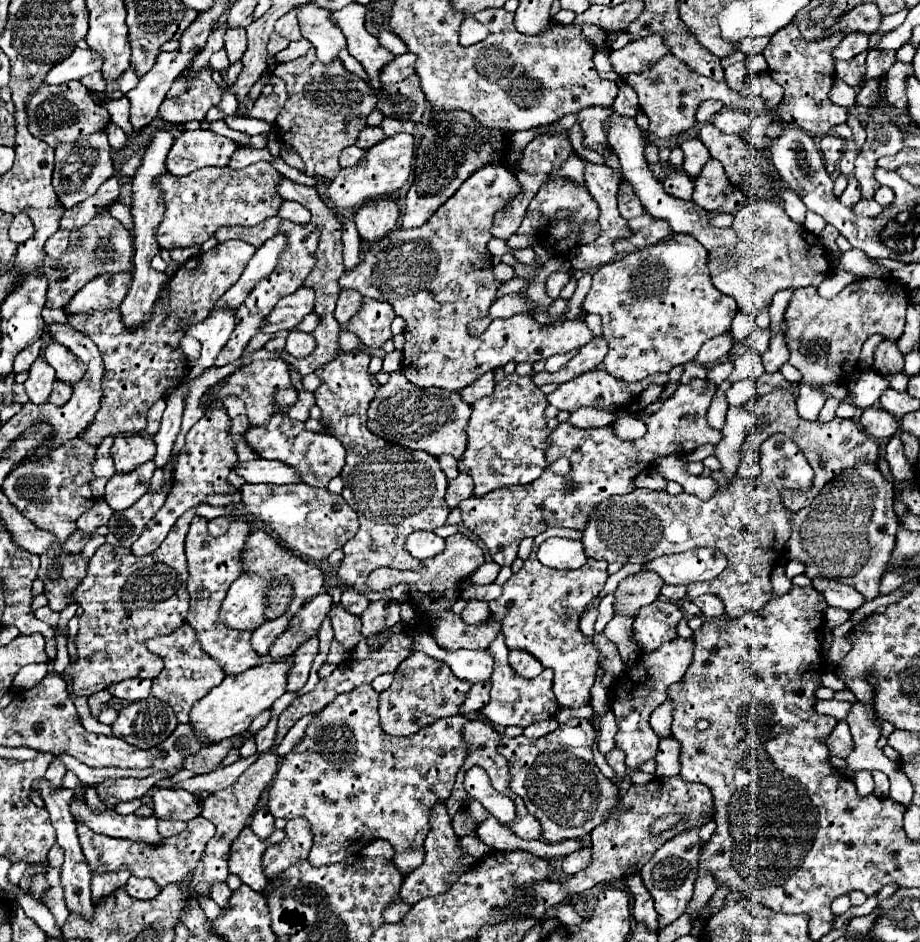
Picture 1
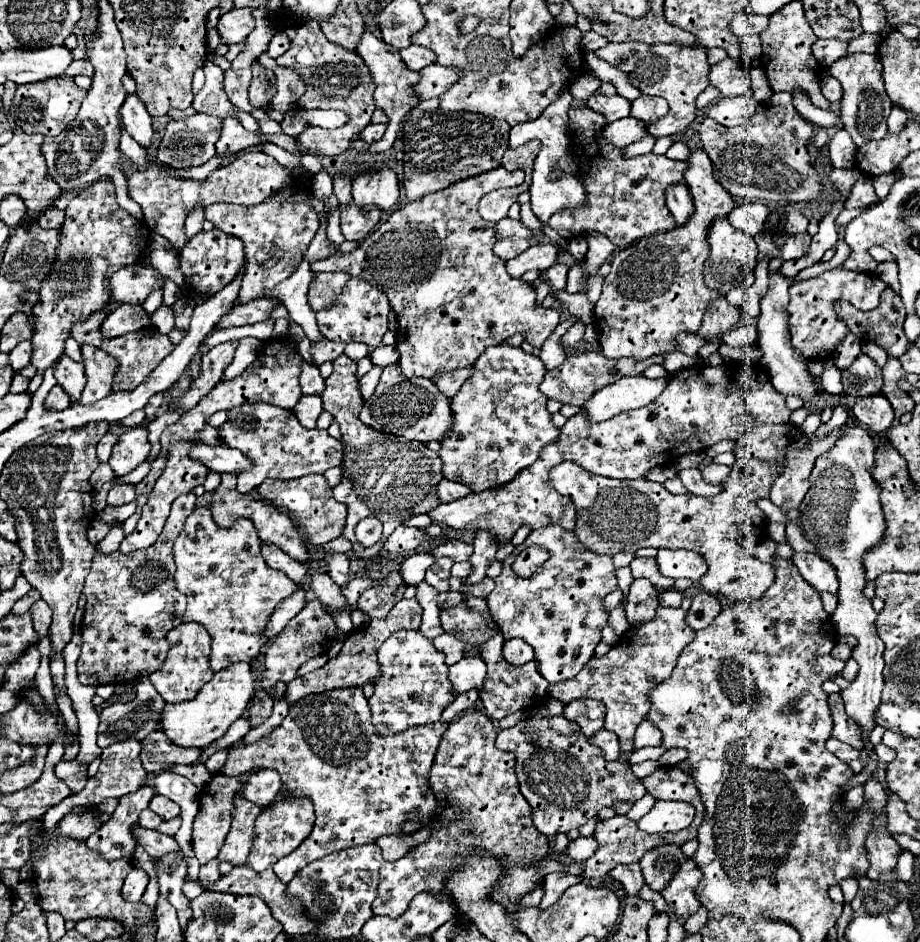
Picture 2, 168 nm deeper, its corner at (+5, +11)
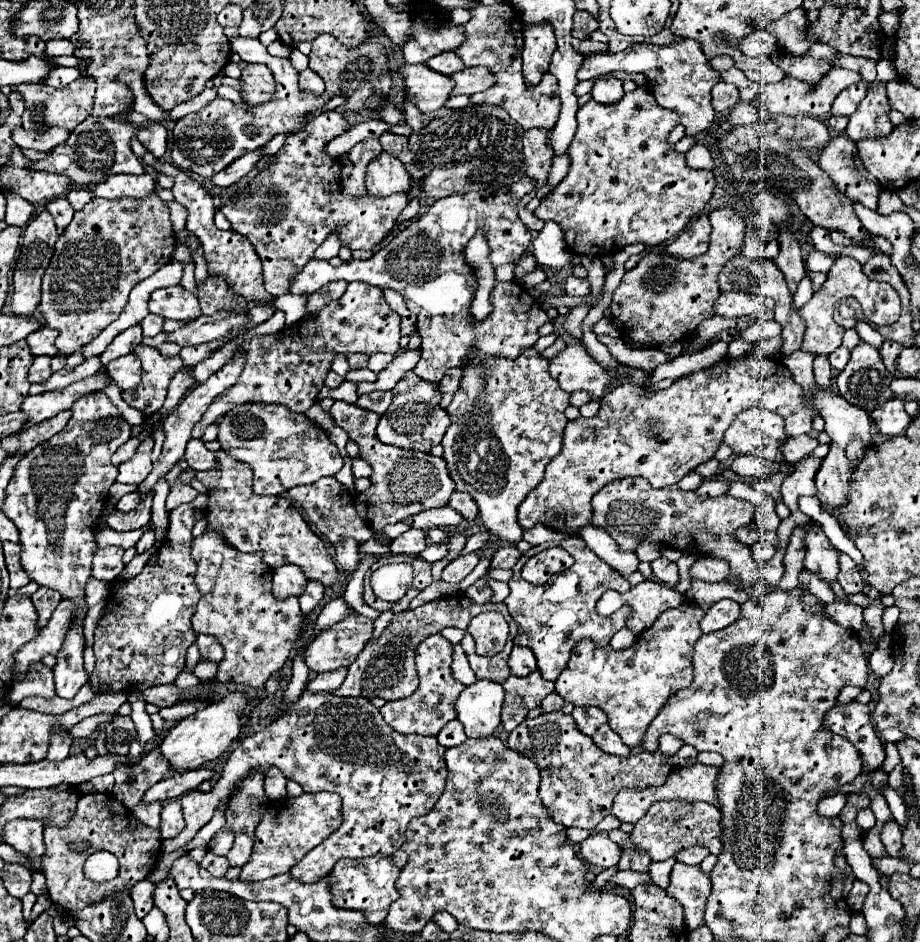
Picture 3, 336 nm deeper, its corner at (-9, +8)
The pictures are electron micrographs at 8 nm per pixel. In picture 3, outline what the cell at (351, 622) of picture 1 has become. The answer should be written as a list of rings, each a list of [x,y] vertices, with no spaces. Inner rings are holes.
[[[218,450],[218,468],[196,472],[196,478],[208,488],[206,506],[206,530],[218,532],[226,544],[240,552],[262,552],[264,564],[278,568],[282,564],[300,566],[308,580],[318,580],[324,586],[336,582],[338,570],[328,554],[326,542],[316,536],[304,522],[302,514],[284,496],[258,496],[252,492],[252,472],[246,464],[230,458],[226,452]]]

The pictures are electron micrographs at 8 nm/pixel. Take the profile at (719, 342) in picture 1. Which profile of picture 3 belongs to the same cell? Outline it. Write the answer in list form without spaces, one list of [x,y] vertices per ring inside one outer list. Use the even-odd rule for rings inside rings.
[[[722,292],[714,304],[714,312],[724,318],[742,318],[752,316],[764,306],[764,298],[756,294],[742,292]]]

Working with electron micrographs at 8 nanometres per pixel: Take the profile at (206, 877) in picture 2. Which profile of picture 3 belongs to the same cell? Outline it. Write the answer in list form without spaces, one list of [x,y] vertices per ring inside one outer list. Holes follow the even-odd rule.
[[[208,852],[204,858],[202,858],[202,868],[206,868],[208,872],[212,872],[214,876],[218,876],[218,878],[222,878],[224,874],[226,874],[226,870],[228,870],[228,860],[226,858],[222,858],[222,856],[214,856],[212,852]]]

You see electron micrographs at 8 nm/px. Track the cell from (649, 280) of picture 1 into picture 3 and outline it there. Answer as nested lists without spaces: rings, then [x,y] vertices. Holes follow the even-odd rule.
[[[718,208],[710,214],[712,234],[710,234],[710,248],[706,254],[694,258],[694,260],[678,260],[672,256],[666,256],[664,252],[648,252],[640,258],[638,266],[628,270],[616,288],[612,296],[612,316],[620,322],[624,336],[628,334],[630,340],[642,344],[642,346],[656,346],[656,344],[672,344],[676,340],[688,338],[690,332],[698,328],[698,324],[706,318],[714,316],[714,302],[720,296],[718,290],[718,274],[726,266],[726,260],[732,260],[736,254],[742,252],[744,246],[744,232],[746,224],[742,216],[730,208]]]

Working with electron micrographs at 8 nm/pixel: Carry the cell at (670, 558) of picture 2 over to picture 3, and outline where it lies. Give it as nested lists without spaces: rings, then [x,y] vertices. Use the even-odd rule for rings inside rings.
[[[700,558],[692,564],[690,576],[698,580],[706,580],[706,582],[724,582],[730,576],[730,566],[726,564],[726,560]]]

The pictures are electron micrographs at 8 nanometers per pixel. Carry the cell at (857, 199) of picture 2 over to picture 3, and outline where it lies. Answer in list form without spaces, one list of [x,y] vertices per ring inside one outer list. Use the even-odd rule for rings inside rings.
[[[846,136],[832,138],[826,148],[820,152],[818,162],[824,172],[838,184],[838,190],[848,196],[852,202],[860,202],[870,210],[878,208],[880,184],[870,172],[866,172],[859,156],[856,144]]]

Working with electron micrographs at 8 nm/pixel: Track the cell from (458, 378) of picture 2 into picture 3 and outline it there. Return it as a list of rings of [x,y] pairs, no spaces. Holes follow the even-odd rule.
[[[450,368],[450,372],[446,372],[446,376],[440,380],[440,384],[438,384],[438,390],[442,394],[440,408],[446,408],[450,404],[454,392],[460,386],[460,378],[462,378],[462,368]]]

